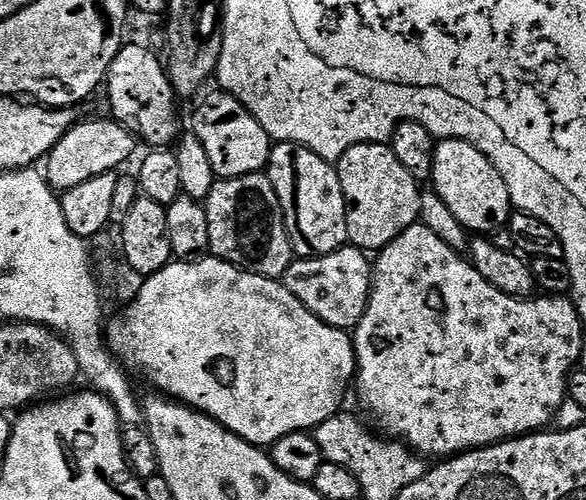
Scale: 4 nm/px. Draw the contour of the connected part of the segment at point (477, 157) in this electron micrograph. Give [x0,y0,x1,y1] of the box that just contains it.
[430,139,513,233]

